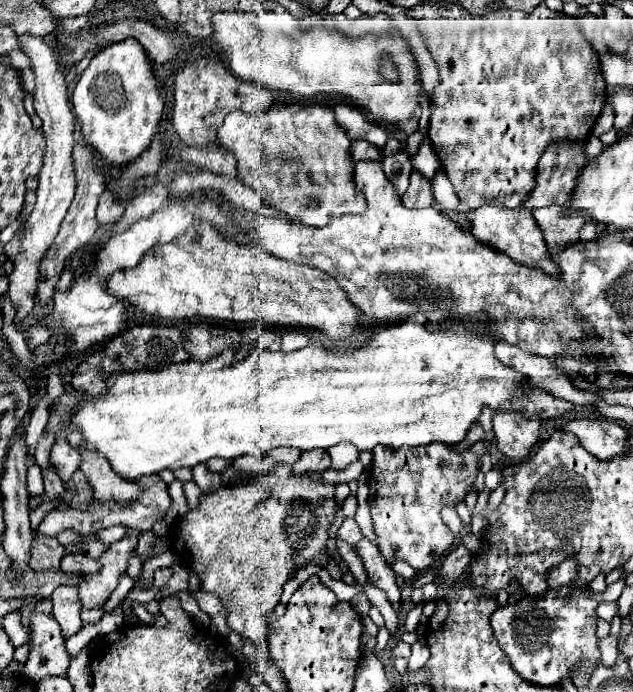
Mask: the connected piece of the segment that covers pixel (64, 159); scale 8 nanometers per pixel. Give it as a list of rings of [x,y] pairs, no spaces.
[[[21,35],[21,49],[23,53],[29,55],[33,63],[33,71],[37,75],[37,91],[33,95],[35,101],[35,111],[39,119],[43,121],[43,135],[47,143],[45,151],[45,161],[43,169],[39,173],[39,187],[37,187],[37,203],[35,209],[29,217],[25,237],[19,241],[17,237],[5,245],[5,255],[13,261],[15,269],[9,275],[9,297],[17,309],[15,323],[19,323],[33,307],[33,293],[37,289],[37,265],[45,257],[49,245],[59,233],[59,225],[73,201],[75,195],[75,173],[73,173],[73,159],[69,159],[69,153],[73,151],[73,131],[75,131],[75,117],[69,107],[69,95],[67,95],[67,85],[65,85],[65,73],[61,71],[61,65],[51,51],[49,45],[43,43],[41,37],[33,35]]]

